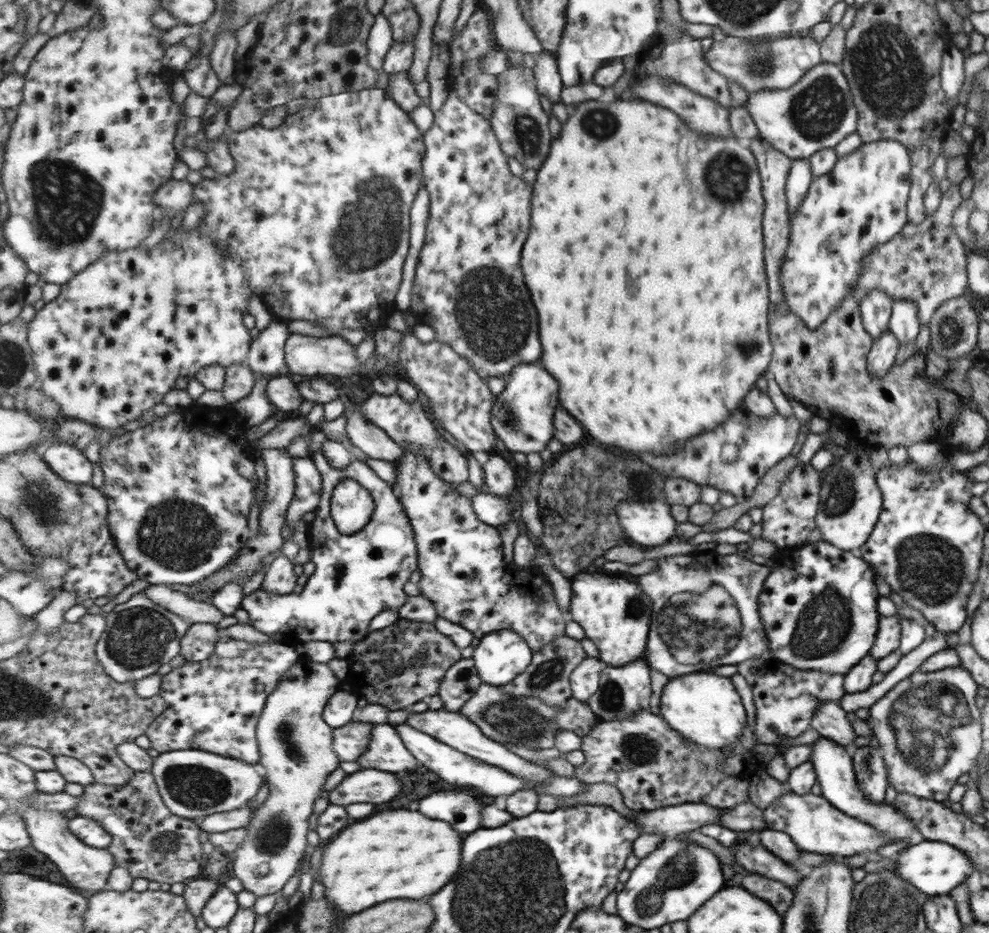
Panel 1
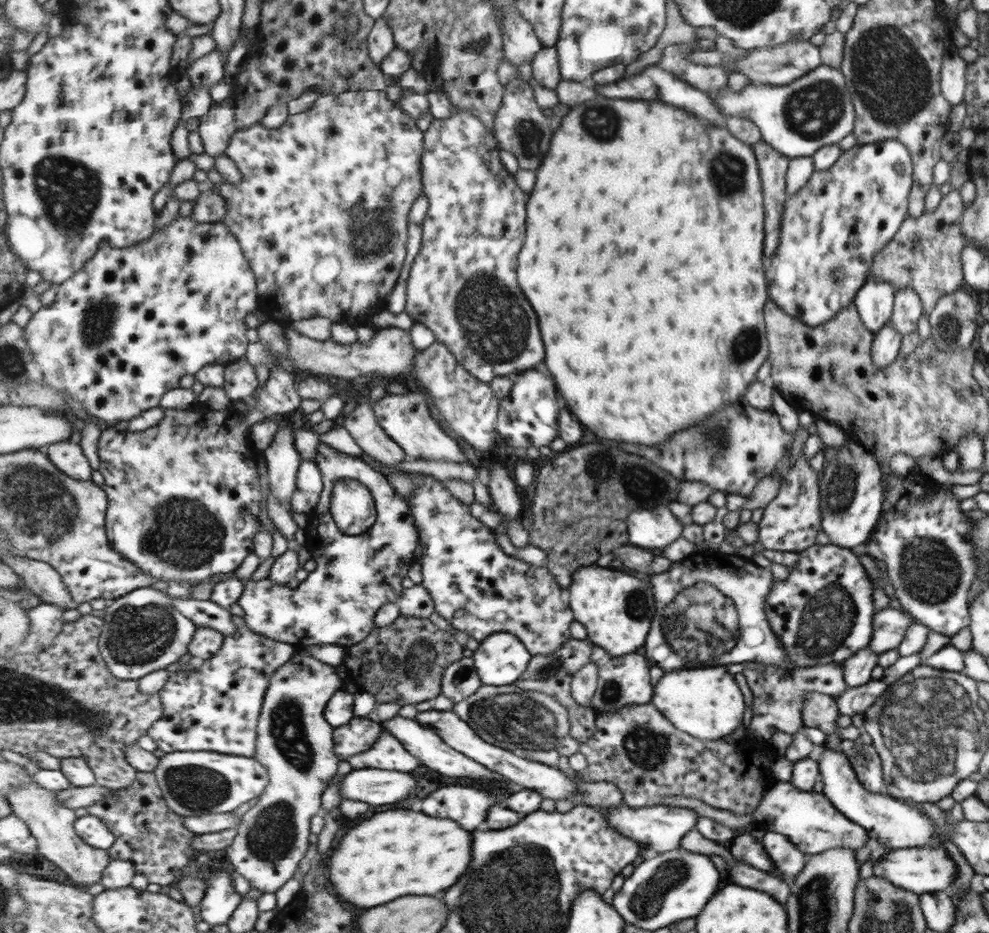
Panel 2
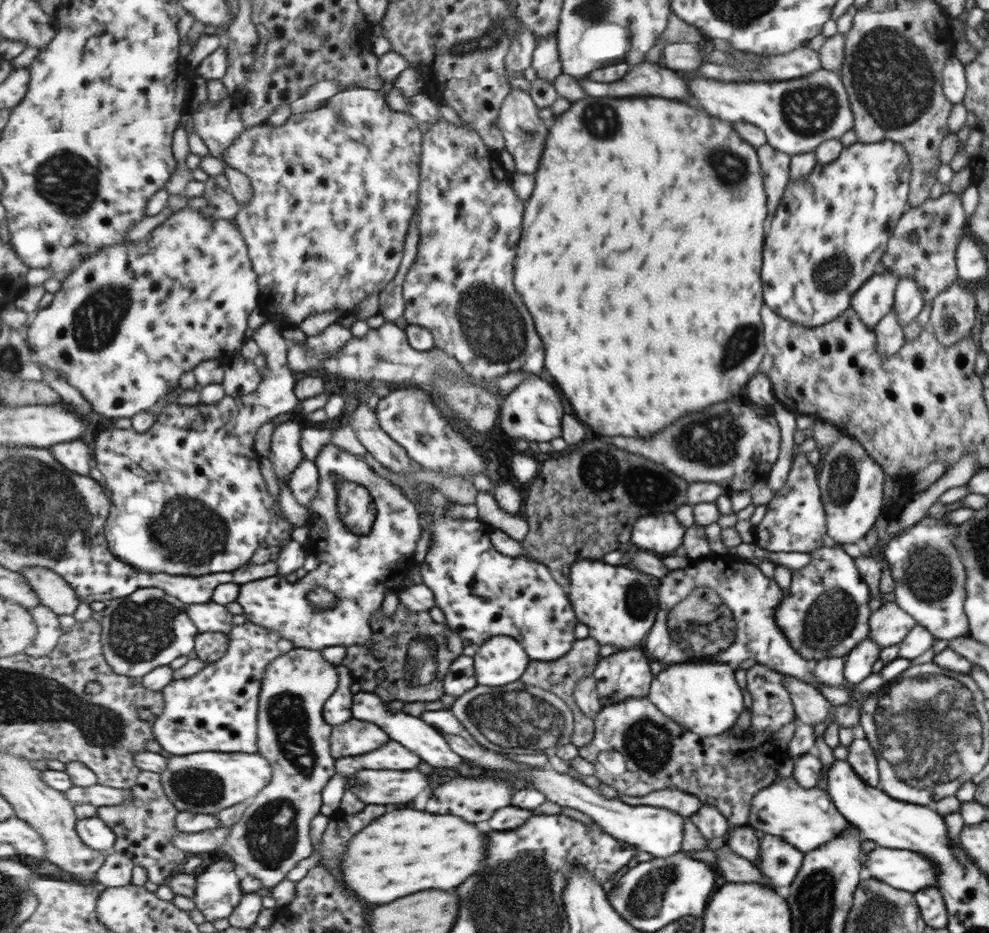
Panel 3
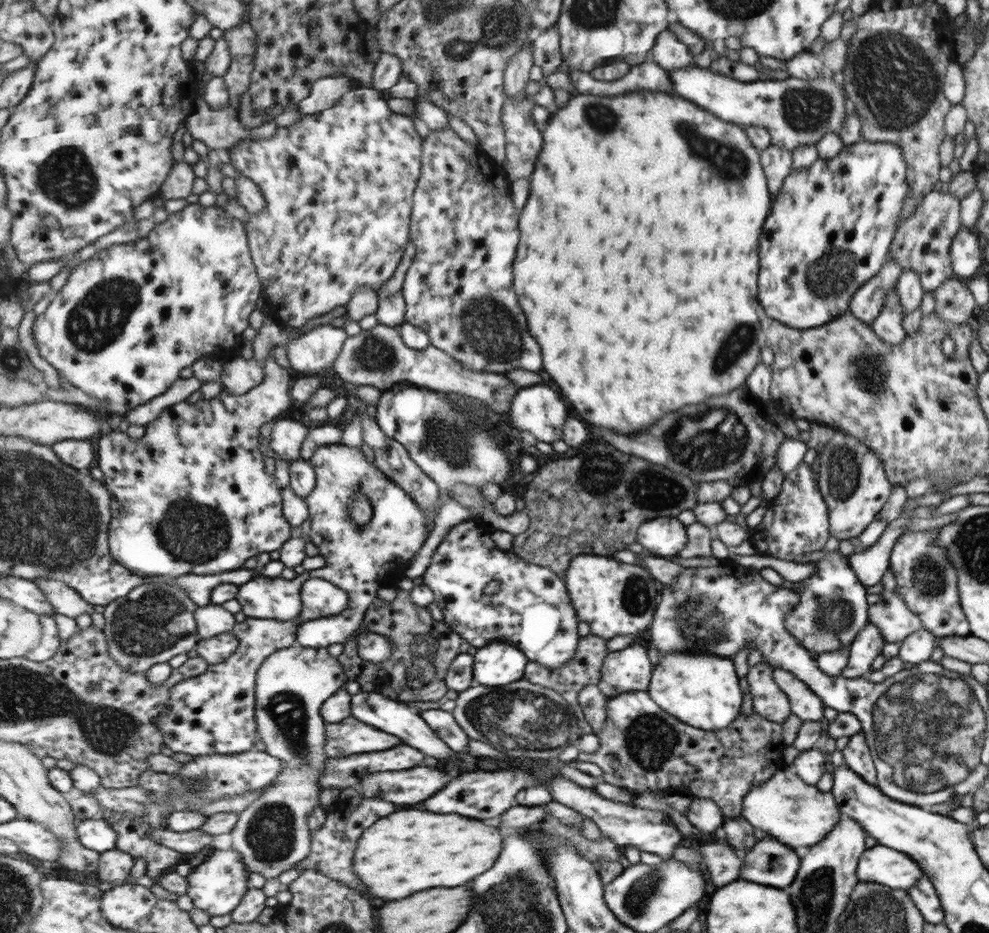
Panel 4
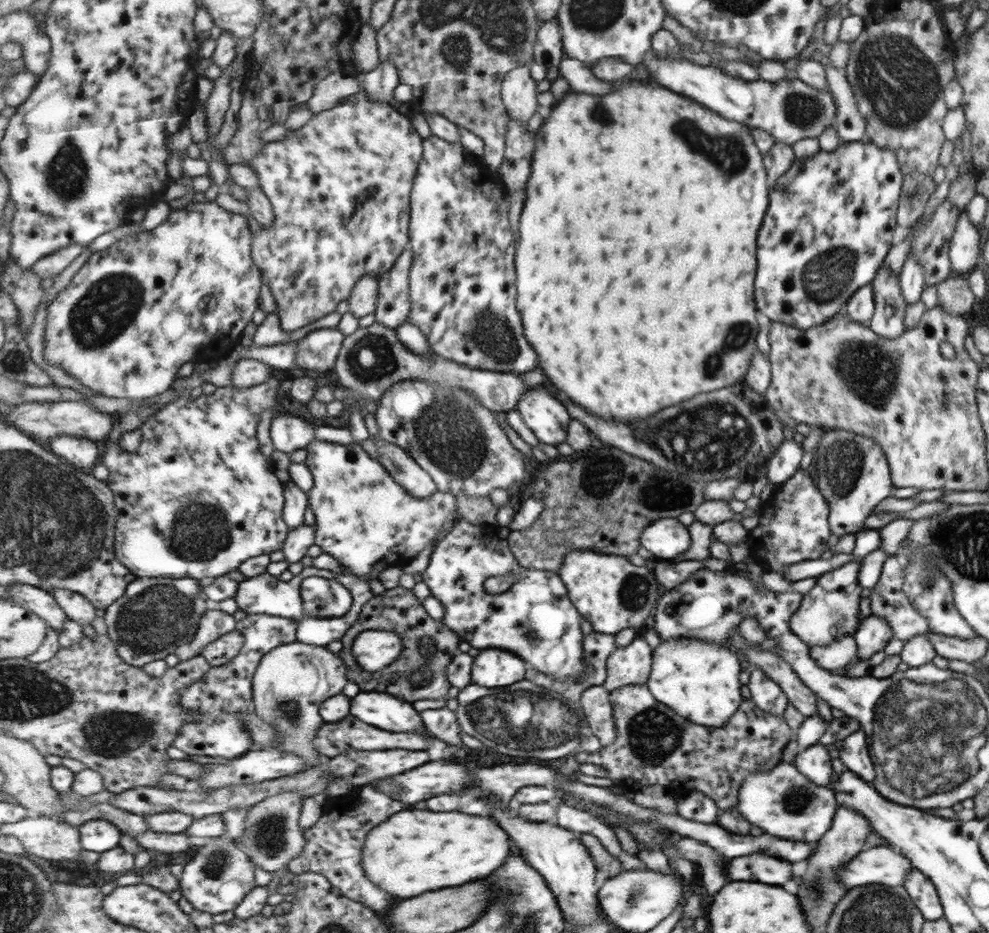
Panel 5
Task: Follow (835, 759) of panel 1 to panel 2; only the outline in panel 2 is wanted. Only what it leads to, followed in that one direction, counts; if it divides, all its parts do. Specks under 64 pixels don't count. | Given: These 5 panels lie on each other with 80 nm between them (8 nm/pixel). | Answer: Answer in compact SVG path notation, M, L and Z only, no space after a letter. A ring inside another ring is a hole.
M825 747L821 757L816 761L819 771L819 781L823 785L823 796L827 797L832 805L849 820L861 825L868 832L872 843L887 845L891 849L899 848L937 848L942 845L942 838L934 832L934 824L924 810L912 808L905 801L893 799L877 793L871 793L855 778L852 766L839 750Z

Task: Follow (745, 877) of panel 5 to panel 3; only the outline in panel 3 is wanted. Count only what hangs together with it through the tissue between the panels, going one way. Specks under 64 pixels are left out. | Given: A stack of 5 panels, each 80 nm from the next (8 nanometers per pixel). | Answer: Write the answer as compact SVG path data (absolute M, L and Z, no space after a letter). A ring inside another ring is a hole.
M764 834L761 838L761 868L759 870L761 870L763 878L773 882L771 886L789 886L789 882L795 878L795 874L801 866L802 859L803 853L795 850L793 846L785 844L781 838L768 834Z

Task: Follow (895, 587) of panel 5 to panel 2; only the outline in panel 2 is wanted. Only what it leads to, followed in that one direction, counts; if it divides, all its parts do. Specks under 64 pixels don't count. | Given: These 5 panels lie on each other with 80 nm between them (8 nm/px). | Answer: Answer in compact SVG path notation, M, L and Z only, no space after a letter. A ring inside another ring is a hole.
M891 607L875 612L873 635L868 649L875 654L896 648L903 638L906 626L914 622Z

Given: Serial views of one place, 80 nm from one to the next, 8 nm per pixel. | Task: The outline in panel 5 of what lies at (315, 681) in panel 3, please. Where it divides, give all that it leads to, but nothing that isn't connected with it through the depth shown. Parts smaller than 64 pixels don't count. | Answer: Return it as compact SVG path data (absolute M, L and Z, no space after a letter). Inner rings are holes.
M297 640L279 646L263 658L254 674L253 705L263 721L279 730L277 750L299 755L312 766L320 764L321 755L313 743L317 739L319 728L324 724L320 714L321 707L327 699L343 692L347 682L349 677L346 661L327 647L305 644ZM283 792L250 807L247 813L245 834L240 842L237 840L237 843L250 854L257 868L276 874L278 870L288 868L290 861L305 851L306 829L301 828L299 824L303 802L305 802L305 796L297 792Z

